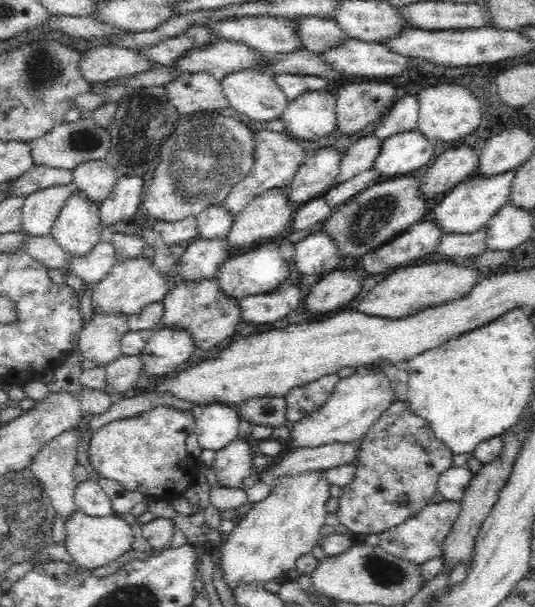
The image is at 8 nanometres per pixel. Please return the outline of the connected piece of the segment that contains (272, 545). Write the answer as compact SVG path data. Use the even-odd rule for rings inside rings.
M308 469L299 473L278 475L272 482L270 494L264 500L253 503L240 524L223 541L220 549L219 566L222 568L225 583L229 588L238 586L238 582L260 582L265 585L271 581L284 581L295 576L296 559L318 543L320 528L325 525L326 502L330 500L330 480L324 469Z

